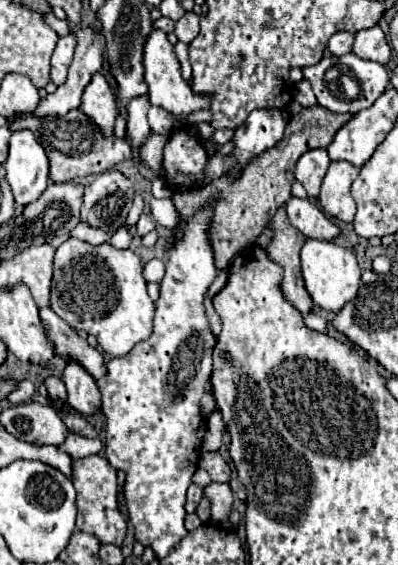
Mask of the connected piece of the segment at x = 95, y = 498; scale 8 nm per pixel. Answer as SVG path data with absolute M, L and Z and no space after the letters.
M101 456L75 460L73 468L73 484L77 490L77 528L95 534L103 544L121 546L127 532L127 522L119 510L117 500L117 470L113 470L113 466L109 466L109 462Z

